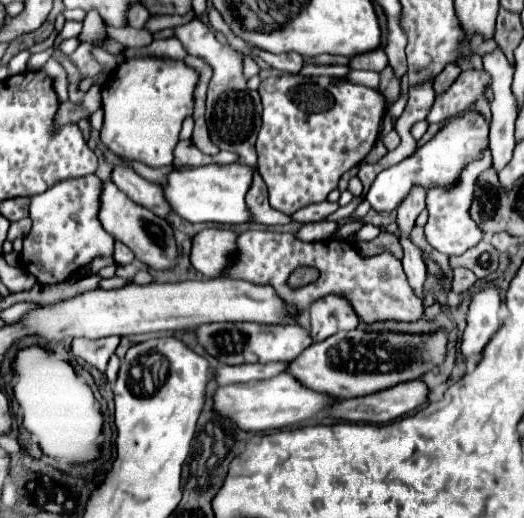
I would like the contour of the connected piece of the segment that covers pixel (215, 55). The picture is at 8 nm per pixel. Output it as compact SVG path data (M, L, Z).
M194 18L192 22L184 26L176 26L174 34L184 44L188 54L208 60L208 64L214 68L214 76L208 86L208 102L206 102L206 122L208 122L212 142L220 146L222 150L236 152L240 156L238 162L256 166L254 146L256 146L256 136L260 132L260 124L262 124L262 104L260 104L258 92L246 86L246 78L242 74L244 54L234 50L228 44L220 44L214 32L206 24L202 24L198 18Z

